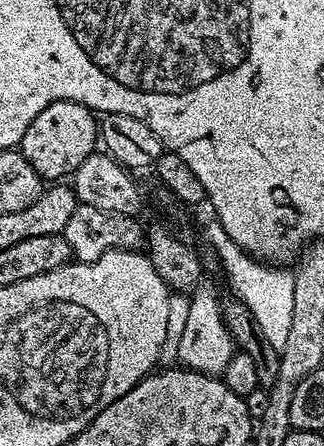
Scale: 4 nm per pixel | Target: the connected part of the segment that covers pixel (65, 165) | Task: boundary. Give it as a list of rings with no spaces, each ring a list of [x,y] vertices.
[[[57,100],[32,118],[28,130],[22,135],[20,151],[43,181],[62,182],[73,177],[80,162],[96,150],[99,140],[100,124],[91,109],[71,100]]]

